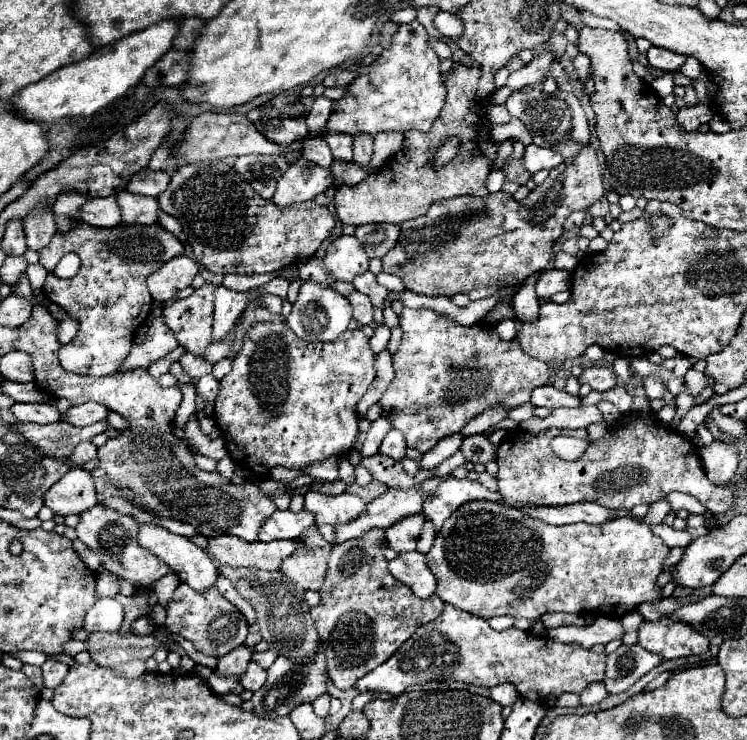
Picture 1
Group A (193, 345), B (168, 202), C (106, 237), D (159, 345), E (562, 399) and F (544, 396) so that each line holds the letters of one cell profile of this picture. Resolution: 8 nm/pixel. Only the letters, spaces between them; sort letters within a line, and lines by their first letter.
A
B
C
D
E F

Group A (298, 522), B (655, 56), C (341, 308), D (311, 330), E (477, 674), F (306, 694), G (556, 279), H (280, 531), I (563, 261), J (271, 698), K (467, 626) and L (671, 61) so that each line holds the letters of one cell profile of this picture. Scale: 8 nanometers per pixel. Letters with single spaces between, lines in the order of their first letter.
A H
B L
C D
E K
F J
G
I

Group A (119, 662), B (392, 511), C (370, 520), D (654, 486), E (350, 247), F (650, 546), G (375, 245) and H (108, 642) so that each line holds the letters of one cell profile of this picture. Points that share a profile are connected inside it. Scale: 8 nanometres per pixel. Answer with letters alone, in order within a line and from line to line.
A H
B C
D
E
F
G

